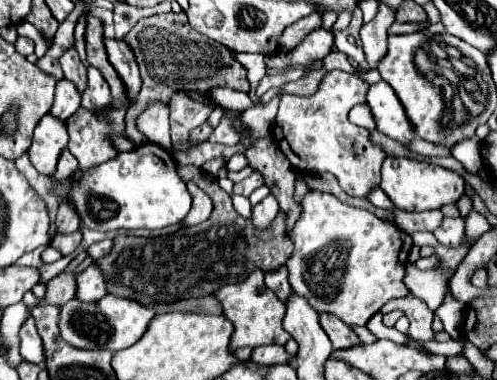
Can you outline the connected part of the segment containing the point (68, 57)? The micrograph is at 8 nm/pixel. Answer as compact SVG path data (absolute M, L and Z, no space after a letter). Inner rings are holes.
M75 48L67 50L67 52L61 56L61 66L63 66L65 78L75 84L75 88L79 90L79 94L83 94L83 90L87 88L87 68L85 68L85 64L79 60Z

